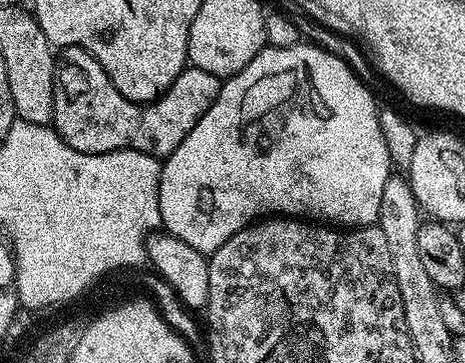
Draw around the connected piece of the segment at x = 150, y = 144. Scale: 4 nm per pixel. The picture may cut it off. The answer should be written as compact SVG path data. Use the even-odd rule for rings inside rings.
M65 47L62 55L64 60L61 58L55 68L50 123L64 138L64 144L87 155L130 150L163 161L186 141L186 133L198 125L202 113L210 109L220 92L222 81L217 75L189 65L160 98L152 103L135 103L114 89L106 69L86 49Z

